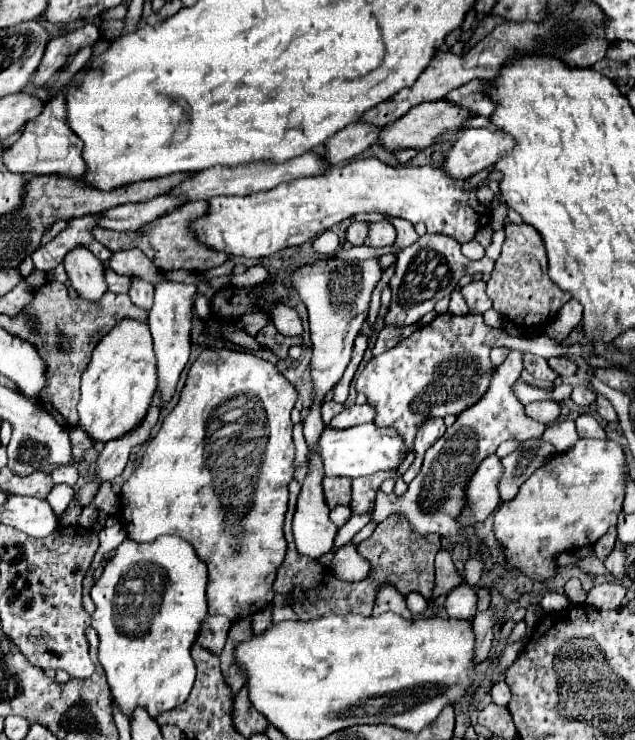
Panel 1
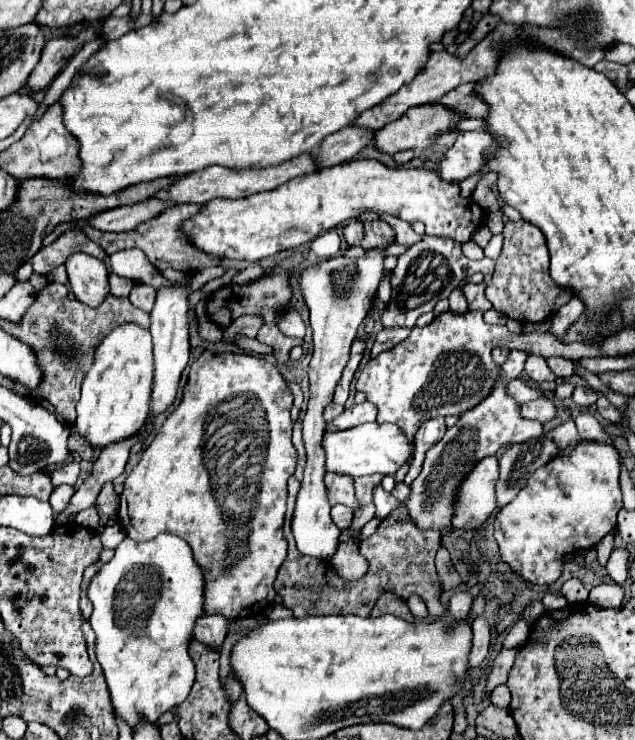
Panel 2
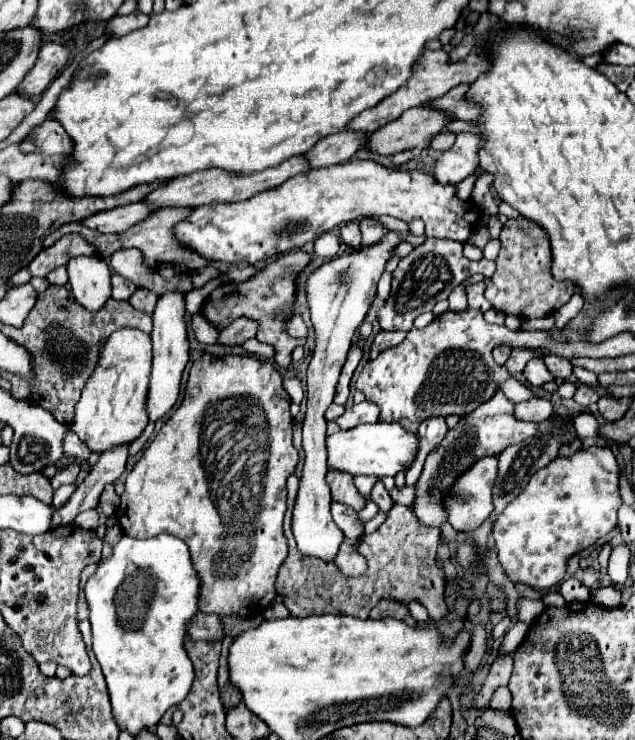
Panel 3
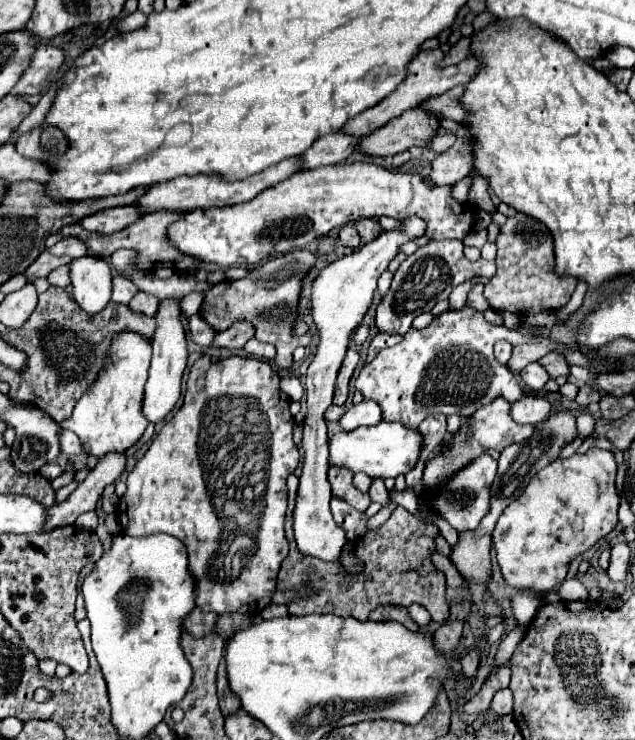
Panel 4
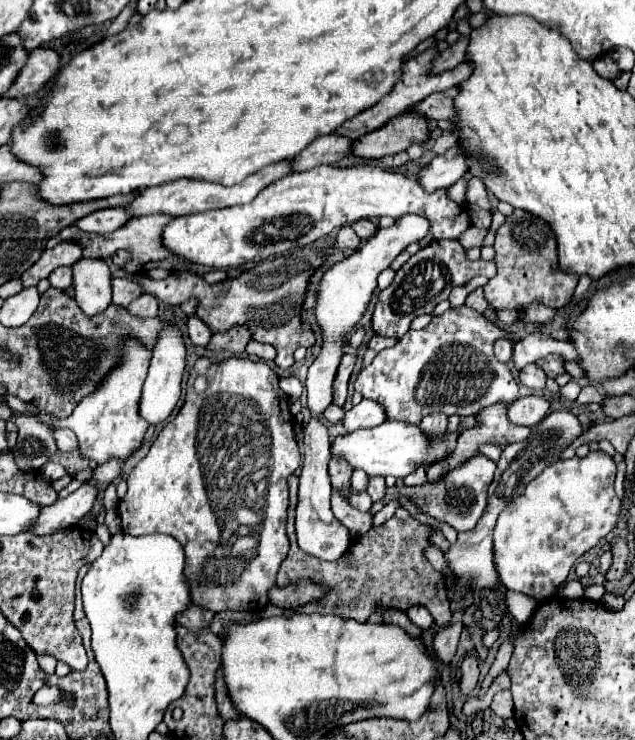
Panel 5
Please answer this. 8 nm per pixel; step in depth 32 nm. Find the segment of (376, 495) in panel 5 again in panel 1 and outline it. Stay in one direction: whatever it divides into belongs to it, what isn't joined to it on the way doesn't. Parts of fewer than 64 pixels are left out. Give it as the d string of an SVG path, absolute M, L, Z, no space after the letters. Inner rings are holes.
M514 350L508 358L494 370L490 386L486 394L468 410L464 410L456 422L444 432L444 436L434 442L434 446L426 452L420 474L408 484L408 492L402 496L382 494L376 496L376 508L372 512L372 524L380 524L386 516L398 514L410 522L410 528L420 534L440 534L450 544L464 544L466 534L458 524L458 516L468 506L466 486L470 476L476 472L478 464L496 452L496 448L508 438L538 438L544 432L544 424L526 418L524 404L514 394L514 382L522 372L522 352Z

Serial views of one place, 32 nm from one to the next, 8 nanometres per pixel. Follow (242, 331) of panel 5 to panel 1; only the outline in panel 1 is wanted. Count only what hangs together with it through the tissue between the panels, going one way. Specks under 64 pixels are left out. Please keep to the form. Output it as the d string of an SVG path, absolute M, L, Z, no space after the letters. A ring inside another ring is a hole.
M254 310L246 316L242 316L242 322L244 322L244 330L250 334L250 336L256 336L256 332L260 328L264 328L266 324L272 322L272 316L266 314L266 312L260 312L260 310Z

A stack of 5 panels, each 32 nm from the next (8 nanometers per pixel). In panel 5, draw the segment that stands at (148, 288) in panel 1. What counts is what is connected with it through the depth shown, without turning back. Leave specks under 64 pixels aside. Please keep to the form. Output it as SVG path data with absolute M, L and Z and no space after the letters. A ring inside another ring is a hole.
M140 294L130 302L128 310L136 316L158 316L158 300L152 294Z

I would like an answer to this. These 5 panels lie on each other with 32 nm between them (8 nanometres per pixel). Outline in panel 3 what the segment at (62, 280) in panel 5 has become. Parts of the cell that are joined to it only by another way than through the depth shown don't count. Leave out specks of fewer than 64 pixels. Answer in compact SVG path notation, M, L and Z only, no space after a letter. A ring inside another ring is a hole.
M60 266L56 270L52 270L48 276L48 282L50 284L60 284L60 286L66 286L68 284L68 274L66 274L66 266Z

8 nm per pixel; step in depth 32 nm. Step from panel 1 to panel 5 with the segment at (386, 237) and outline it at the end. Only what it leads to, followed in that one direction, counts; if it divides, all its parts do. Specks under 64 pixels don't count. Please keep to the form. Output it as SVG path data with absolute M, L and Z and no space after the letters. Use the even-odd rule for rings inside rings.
M370 220L354 222L354 224L352 224L352 228L356 230L356 234L358 234L362 240L368 240L368 238L370 238L370 234L374 234L374 232L378 230L378 226L376 226L374 222L370 222Z

